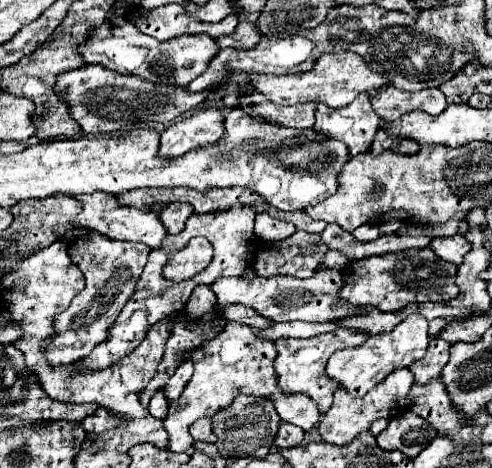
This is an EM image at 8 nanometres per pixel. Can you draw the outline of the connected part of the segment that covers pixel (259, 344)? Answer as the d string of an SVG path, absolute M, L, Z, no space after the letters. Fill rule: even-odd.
M227 322L223 334L219 338L203 344L197 352L191 354L195 372L185 386L183 394L169 404L169 414L163 420L165 430L169 434L169 450L173 452L187 452L193 444L189 434L189 426L203 418L213 416L215 412L231 406L237 394L255 394L263 398L271 398L283 422L291 422L305 432L309 432L319 422L317 404L305 394L285 394L277 386L277 374L273 370L273 360L277 356L273 340L257 336L249 326L239 322Z

